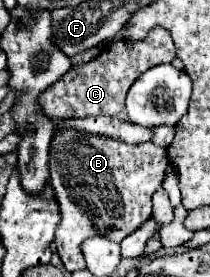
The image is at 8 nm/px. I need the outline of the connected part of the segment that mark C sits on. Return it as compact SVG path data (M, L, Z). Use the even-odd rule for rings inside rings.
M154 27L144 41L118 39L112 41L94 61L72 67L58 85L52 85L42 93L42 109L54 119L84 119L96 115L118 115L124 109L124 97L146 69L158 63L172 63L176 47L170 33L164 27Z

